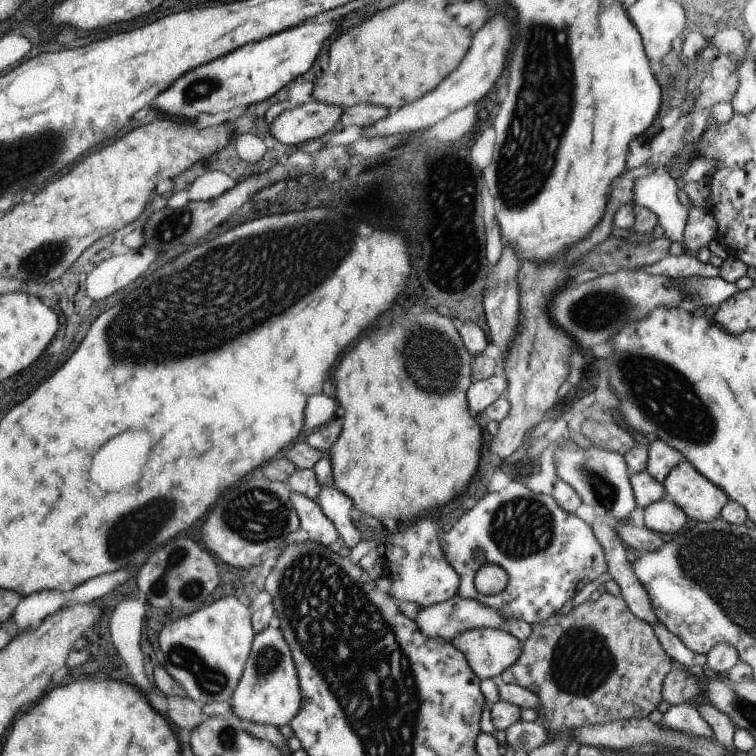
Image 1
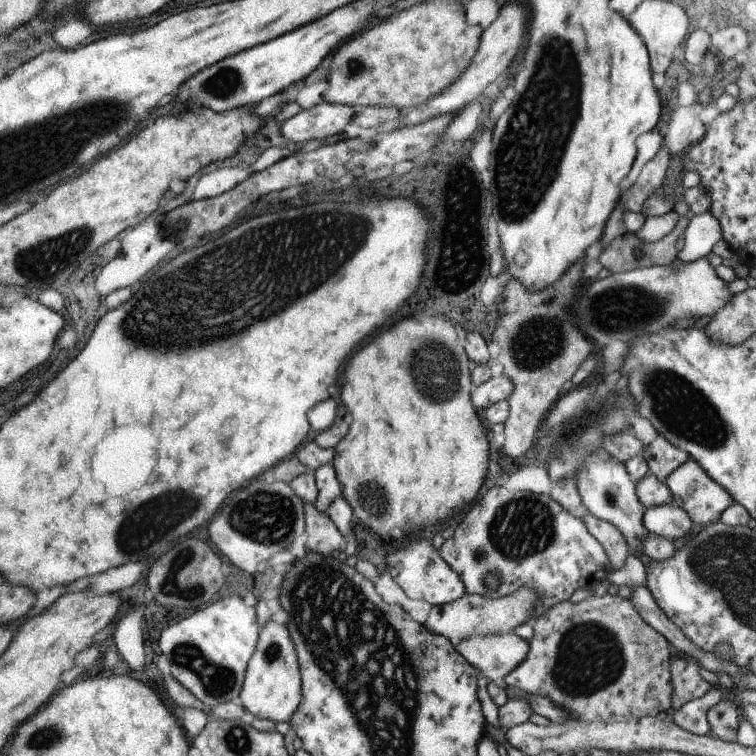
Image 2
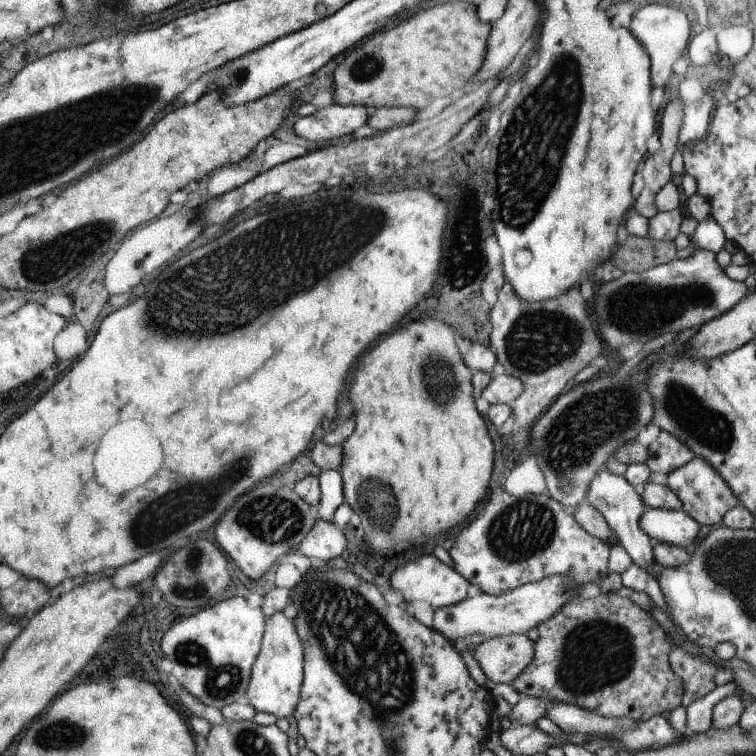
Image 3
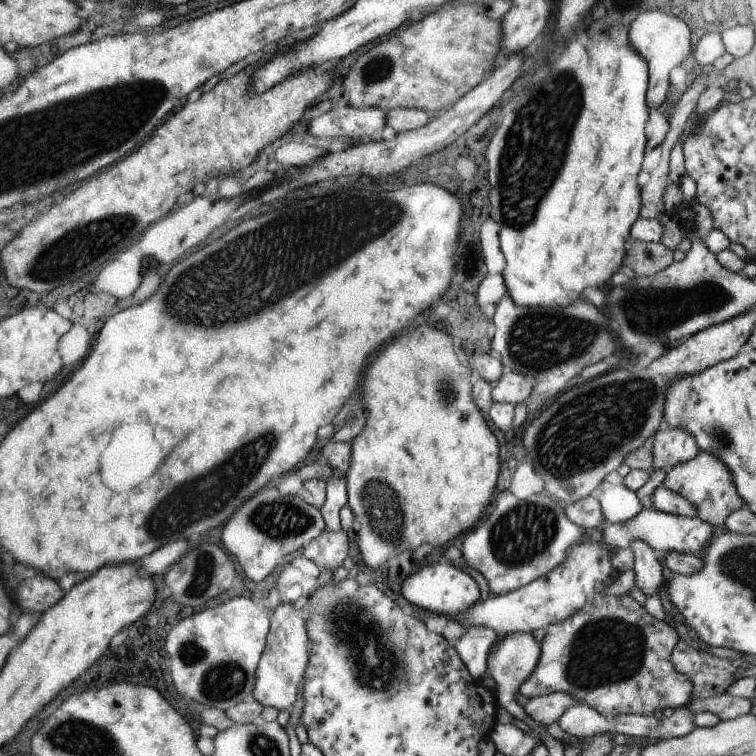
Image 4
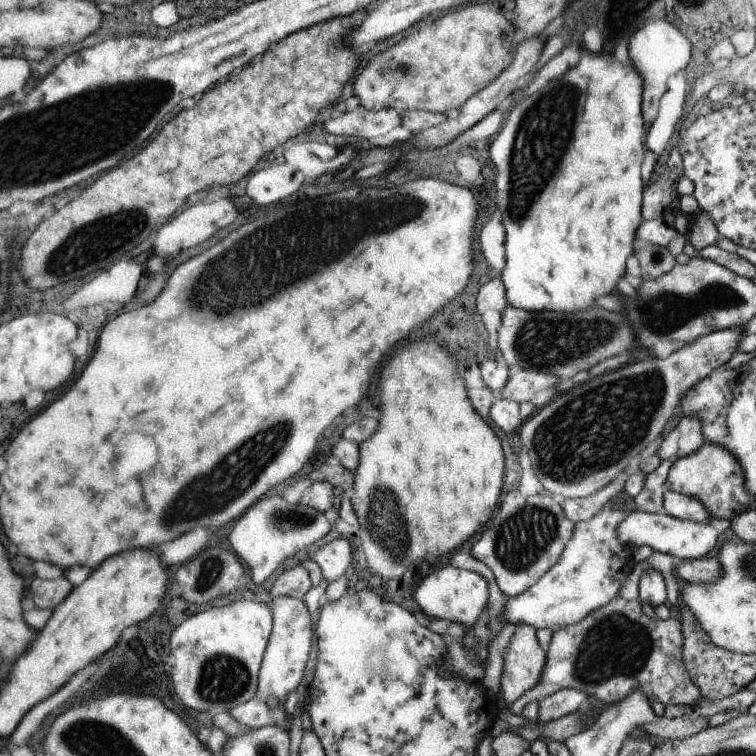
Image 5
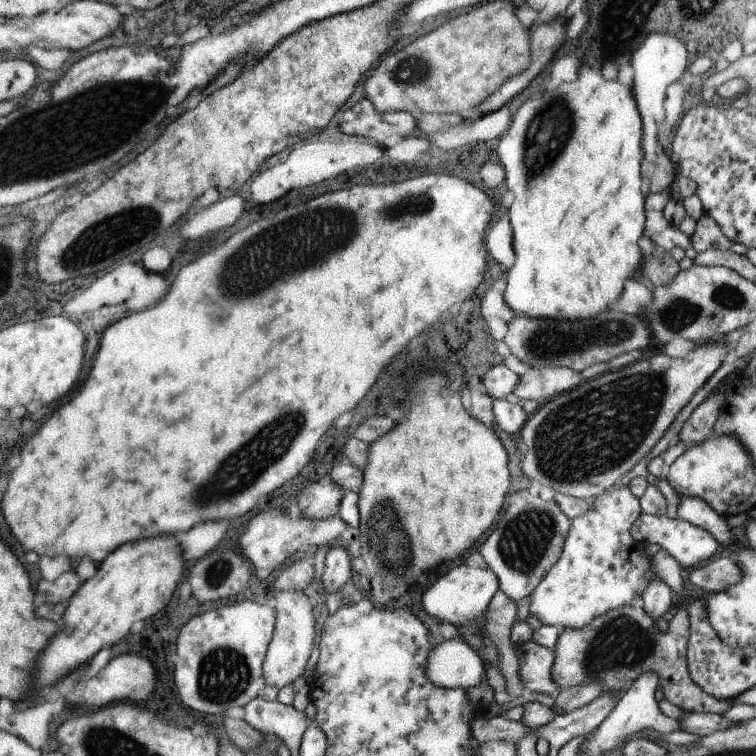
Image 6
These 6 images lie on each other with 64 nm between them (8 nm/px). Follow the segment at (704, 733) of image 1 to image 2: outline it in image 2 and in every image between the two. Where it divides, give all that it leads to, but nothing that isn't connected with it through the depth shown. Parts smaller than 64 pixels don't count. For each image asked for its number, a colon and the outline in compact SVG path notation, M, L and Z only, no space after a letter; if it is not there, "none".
2: M711 686L705 696L683 704L677 712L671 710L669 716L671 716L673 724L677 724L679 728L683 728L683 730L687 730L695 736L707 736L707 734L711 734L709 720L707 720L707 710L713 708L717 702L721 702L723 694L725 692L719 686Z

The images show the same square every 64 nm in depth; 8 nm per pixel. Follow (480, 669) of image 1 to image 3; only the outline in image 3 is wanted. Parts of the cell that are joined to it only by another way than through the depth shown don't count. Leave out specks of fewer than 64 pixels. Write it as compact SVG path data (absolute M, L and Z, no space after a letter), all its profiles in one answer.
M525 634L483 640L471 650L475 662L491 682L511 684L531 662L533 642Z

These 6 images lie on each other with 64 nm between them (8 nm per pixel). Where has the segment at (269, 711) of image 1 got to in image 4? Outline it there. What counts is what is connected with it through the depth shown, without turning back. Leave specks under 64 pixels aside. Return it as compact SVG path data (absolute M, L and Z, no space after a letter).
M279 604L269 618L269 632L265 638L265 648L261 652L261 658L255 668L255 682L253 682L253 692L251 698L259 702L263 708L275 708L277 712L289 712L297 692L299 684L303 684L305 668L309 662L307 656L307 630L305 630L305 620L303 620L305 610L293 610L293 604Z

